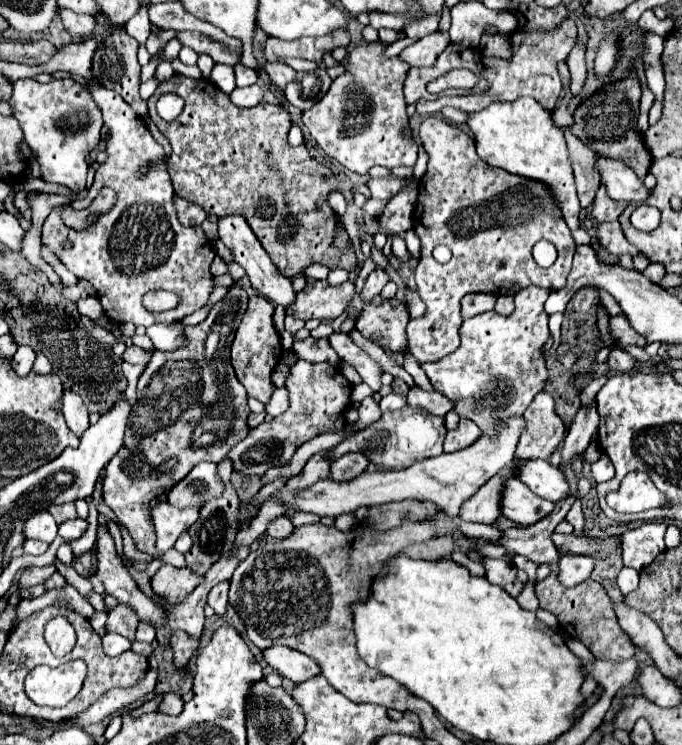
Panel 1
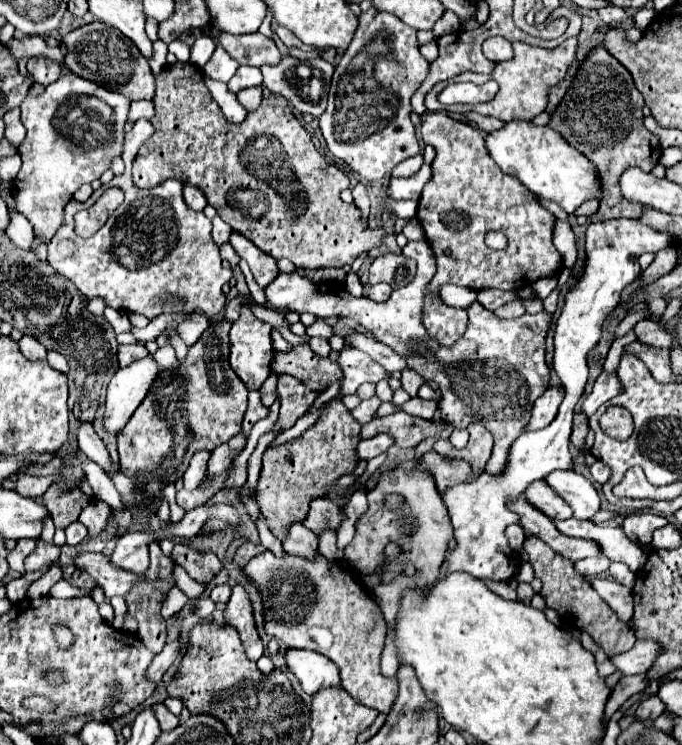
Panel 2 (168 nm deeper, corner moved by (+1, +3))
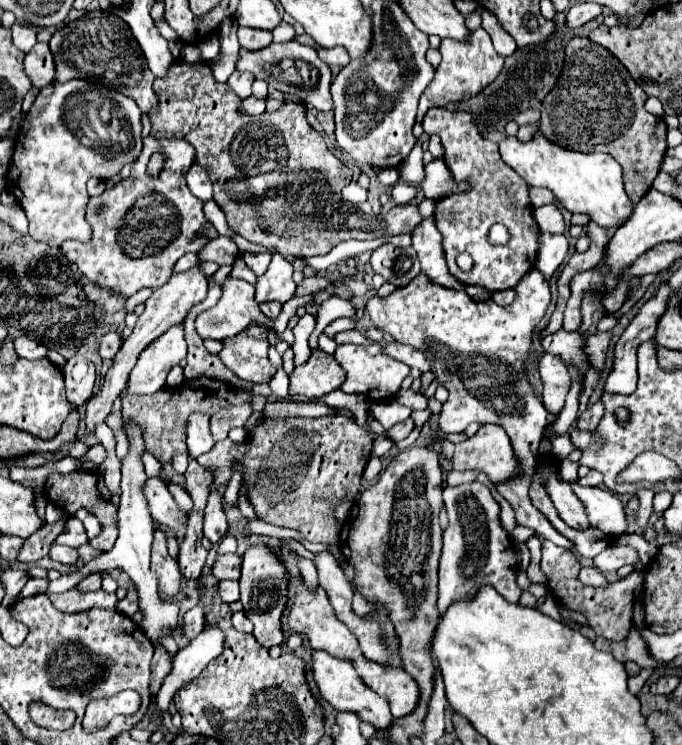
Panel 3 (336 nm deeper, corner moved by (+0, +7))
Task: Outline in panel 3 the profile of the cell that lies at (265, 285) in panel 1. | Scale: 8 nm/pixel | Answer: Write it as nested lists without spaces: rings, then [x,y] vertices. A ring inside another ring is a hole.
[[[245,251],[243,253],[243,261],[255,271],[255,275],[263,275],[271,263],[271,253],[249,253]]]

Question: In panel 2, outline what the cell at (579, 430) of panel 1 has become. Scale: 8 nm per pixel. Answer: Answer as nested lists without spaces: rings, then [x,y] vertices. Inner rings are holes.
[[[602,371],[594,383],[594,389],[592,393],[586,397],[584,405],[582,405],[582,413],[586,413],[588,417],[606,401],[610,401],[612,397],[616,397],[618,393],[622,393],[622,383],[618,381],[618,375],[616,371],[608,373],[608,371]]]

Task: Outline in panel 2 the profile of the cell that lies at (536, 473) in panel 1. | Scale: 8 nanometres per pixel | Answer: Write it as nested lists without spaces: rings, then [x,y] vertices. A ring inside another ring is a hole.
[[[554,471],[546,477],[546,483],[572,507],[576,519],[592,521],[600,511],[600,495],[588,477],[576,471]]]

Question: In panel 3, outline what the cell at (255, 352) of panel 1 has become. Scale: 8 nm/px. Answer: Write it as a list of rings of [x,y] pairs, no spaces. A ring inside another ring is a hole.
[[[259,323],[247,325],[245,331],[223,341],[219,359],[241,379],[253,383],[269,383],[277,369],[267,359],[267,333],[269,331]]]

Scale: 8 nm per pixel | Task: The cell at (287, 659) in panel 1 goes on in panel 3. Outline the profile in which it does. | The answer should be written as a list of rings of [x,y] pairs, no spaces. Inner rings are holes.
[[[313,651],[311,653],[311,671],[313,671],[313,679],[319,687],[319,693],[323,695],[323,699],[327,699],[335,709],[343,711],[355,711],[361,715],[361,721],[371,723],[375,729],[385,729],[385,725],[389,725],[393,721],[391,711],[387,709],[387,703],[373,693],[371,689],[367,689],[367,685],[363,685],[361,677],[355,673],[351,661],[343,661],[343,659],[335,659],[329,653],[323,651]]]

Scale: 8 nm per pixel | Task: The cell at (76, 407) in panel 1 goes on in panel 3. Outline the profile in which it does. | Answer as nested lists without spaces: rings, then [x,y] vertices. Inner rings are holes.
[[[157,477],[147,479],[143,485],[143,495],[149,505],[149,513],[151,513],[153,521],[157,521],[169,529],[175,529],[177,537],[181,539],[185,535],[185,527],[187,527],[185,525],[187,513],[179,511],[175,499],[167,491],[167,485]]]

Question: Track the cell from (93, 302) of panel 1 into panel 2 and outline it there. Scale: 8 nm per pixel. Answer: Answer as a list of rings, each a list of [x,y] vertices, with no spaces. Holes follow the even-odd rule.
[[[10,211],[10,223],[6,227],[6,235],[20,247],[20,249],[30,249],[32,241],[34,241],[34,231],[32,225],[26,221],[26,217],[22,217],[22,213],[18,211]]]

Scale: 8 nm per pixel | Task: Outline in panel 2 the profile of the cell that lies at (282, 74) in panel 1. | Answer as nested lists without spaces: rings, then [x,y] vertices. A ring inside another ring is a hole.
[[[222,33],[220,43],[240,65],[260,67],[264,63],[276,65],[280,61],[280,51],[276,43],[262,33],[252,33],[252,35]]]

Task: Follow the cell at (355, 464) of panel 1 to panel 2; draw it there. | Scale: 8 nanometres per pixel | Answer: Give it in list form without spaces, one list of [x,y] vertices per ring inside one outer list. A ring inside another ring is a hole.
[[[380,433],[378,437],[372,439],[364,439],[358,445],[358,459],[372,459],[384,451],[388,451],[388,447],[394,445],[394,437],[390,437],[388,433]]]

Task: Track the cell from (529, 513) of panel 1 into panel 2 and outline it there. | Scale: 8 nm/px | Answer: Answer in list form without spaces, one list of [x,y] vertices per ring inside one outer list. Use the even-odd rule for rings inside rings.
[[[544,479],[534,481],[526,491],[528,501],[538,507],[544,515],[552,517],[552,519],[570,519],[572,517],[572,509],[566,501],[562,501],[562,497],[558,497],[558,493],[554,493],[554,489],[550,489]]]

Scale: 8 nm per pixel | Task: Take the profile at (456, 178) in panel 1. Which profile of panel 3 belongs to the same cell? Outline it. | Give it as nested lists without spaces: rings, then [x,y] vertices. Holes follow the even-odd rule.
[[[445,107],[429,109],[425,119],[423,119],[423,129],[425,129],[427,135],[439,135],[441,137],[441,143],[443,143],[443,149],[445,149],[443,159],[445,159],[453,179],[457,183],[467,183],[469,185],[467,193],[463,191],[463,193],[447,195],[447,197],[439,199],[437,207],[435,207],[435,223],[437,223],[439,233],[443,235],[443,251],[445,251],[445,259],[447,259],[451,275],[465,285],[481,285],[489,291],[503,291],[503,289],[515,287],[523,279],[523,275],[527,275],[535,267],[537,253],[539,253],[539,233],[541,231],[539,231],[539,225],[533,217],[533,205],[531,205],[531,199],[529,199],[529,189],[531,187],[509,165],[505,165],[501,161],[501,155],[497,151],[497,143],[493,143],[489,139],[483,139],[479,135],[479,129],[477,129],[471,113],[449,111]],[[493,223],[503,223],[509,229],[511,241],[507,245],[495,247],[487,241],[487,231]],[[459,251],[469,251],[471,257],[473,257],[473,269],[469,273],[461,273],[461,269],[455,265],[455,255]]]

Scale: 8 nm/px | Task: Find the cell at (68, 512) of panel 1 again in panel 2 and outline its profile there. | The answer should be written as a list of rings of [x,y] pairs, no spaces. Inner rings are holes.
[[[52,485],[44,493],[44,503],[54,525],[66,529],[66,525],[74,523],[80,511],[90,503],[90,497],[86,497],[80,489],[70,489],[70,493],[58,493],[58,485]]]

